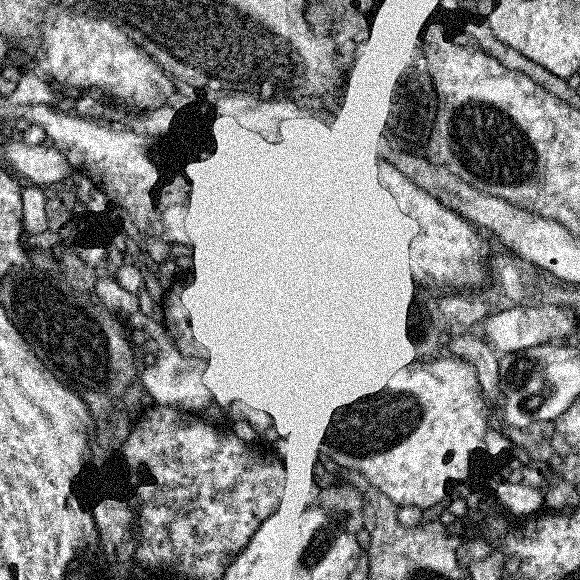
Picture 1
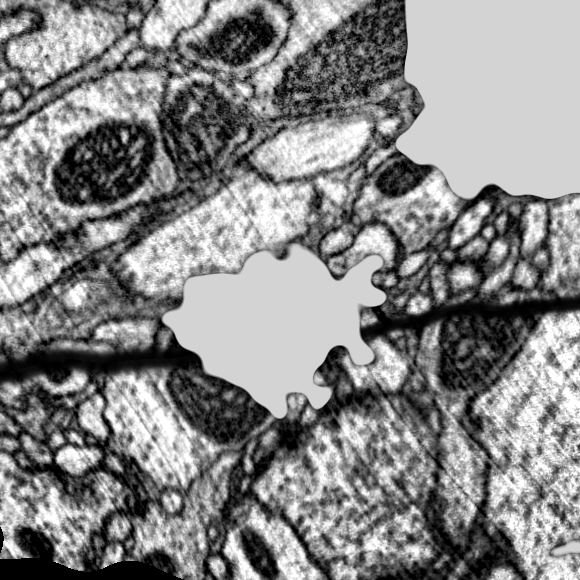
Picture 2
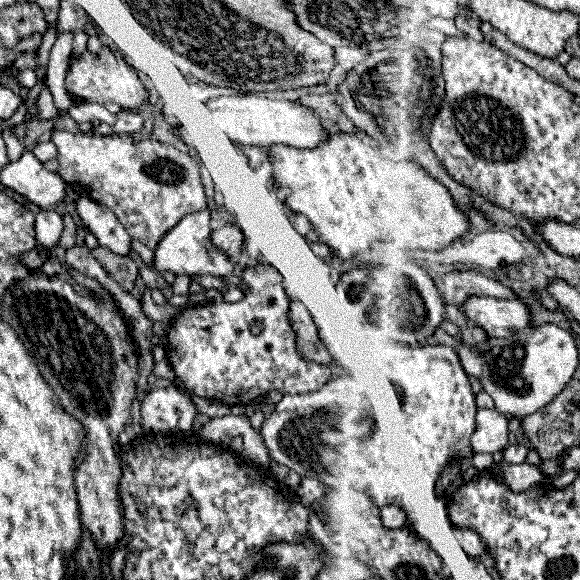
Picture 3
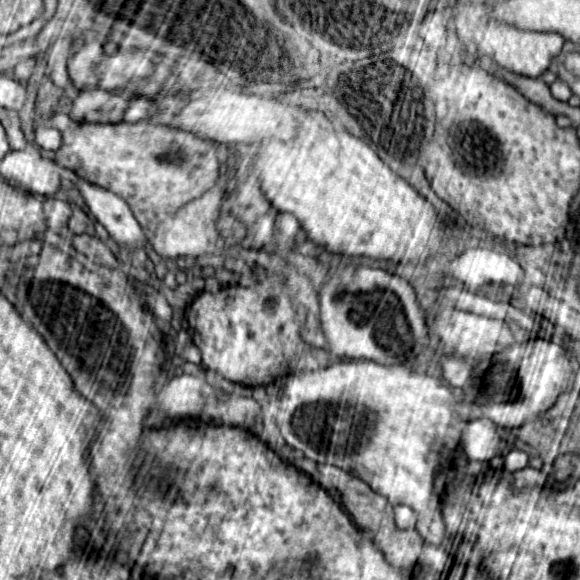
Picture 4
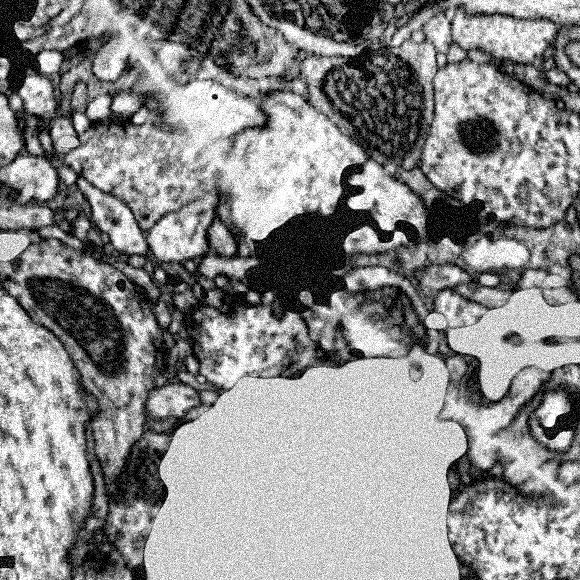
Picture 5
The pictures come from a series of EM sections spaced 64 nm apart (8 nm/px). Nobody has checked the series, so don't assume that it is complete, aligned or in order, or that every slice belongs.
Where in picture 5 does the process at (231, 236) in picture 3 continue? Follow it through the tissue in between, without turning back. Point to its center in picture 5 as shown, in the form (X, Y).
(223, 243)

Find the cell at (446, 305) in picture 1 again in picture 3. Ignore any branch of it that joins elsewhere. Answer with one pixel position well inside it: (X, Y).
(459, 286)

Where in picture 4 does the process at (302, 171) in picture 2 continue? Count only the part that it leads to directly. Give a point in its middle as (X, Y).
(234, 118)

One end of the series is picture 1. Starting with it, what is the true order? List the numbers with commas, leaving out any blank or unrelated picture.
1, 2, 3, 4, 5

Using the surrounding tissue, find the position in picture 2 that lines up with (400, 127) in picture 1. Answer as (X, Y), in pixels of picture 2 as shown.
(210, 149)

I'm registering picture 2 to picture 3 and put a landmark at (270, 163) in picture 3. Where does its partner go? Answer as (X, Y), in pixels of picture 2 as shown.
(329, 190)

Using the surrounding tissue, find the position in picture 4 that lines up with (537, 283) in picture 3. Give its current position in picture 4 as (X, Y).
(525, 300)

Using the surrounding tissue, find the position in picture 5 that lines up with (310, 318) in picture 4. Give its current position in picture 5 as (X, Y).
(327, 325)

